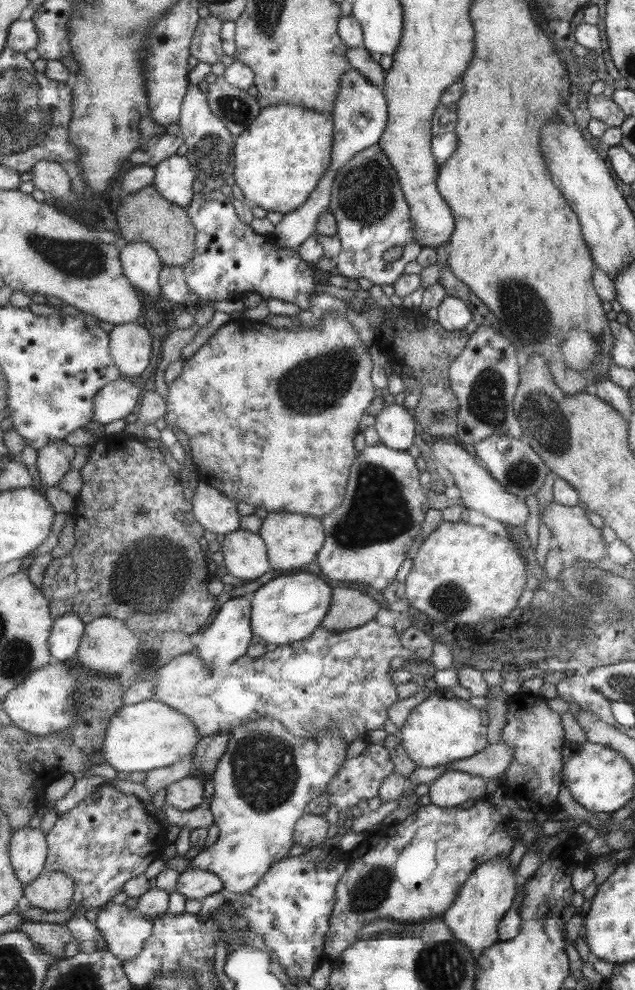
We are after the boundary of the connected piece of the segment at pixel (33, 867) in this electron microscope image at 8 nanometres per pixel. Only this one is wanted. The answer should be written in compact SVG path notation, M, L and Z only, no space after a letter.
M27 826L22 830L13 832L11 838L11 858L15 872L24 885L35 882L46 868L49 855L47 835L40 828Z

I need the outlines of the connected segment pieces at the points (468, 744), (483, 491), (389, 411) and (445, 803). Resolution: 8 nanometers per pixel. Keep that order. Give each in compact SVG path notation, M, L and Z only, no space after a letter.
M444 693L430 695L421 704L411 709L411 714L400 728L402 741L399 743L407 756L417 767L433 768L446 765L453 760L469 758L485 748L488 733L488 712L486 709L479 709L470 705L466 700L454 698Z
M435 440L431 442L432 454L439 469L447 470L459 489L462 503L471 510L482 512L485 516L498 520L508 530L523 526L527 518L528 506L511 494L484 469L481 463L470 456L461 445Z
M395 403L383 407L375 416L373 428L379 440L385 446L395 450L406 451L413 442L413 418L407 414L403 405Z
M453 770L443 772L429 785L430 804L442 808L457 807L467 800L475 803L485 792L481 778Z

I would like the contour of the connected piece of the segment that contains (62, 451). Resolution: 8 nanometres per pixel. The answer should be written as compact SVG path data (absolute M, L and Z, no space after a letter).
M65 440L56 441L51 445L38 449L38 469L40 472L38 482L45 488L53 485L59 485L61 479L73 469L71 467L73 460L75 460L75 446L67 444Z

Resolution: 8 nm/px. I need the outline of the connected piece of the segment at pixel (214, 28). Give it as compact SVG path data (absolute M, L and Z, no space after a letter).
M207 15L199 19L198 29L191 38L191 56L198 62L215 64L225 53L222 49L221 28L222 21L214 16Z

